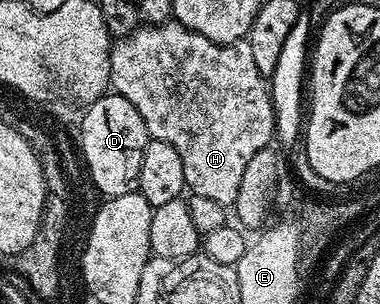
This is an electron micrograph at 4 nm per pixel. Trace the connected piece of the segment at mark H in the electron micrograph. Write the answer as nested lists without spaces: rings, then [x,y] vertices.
[[[175,21],[153,23],[137,27],[113,42],[110,73],[111,90],[138,109],[149,136],[174,145],[178,157],[182,157],[185,188],[193,195],[232,205],[250,157],[272,143],[276,130],[270,83],[258,73],[250,45],[246,41],[215,43]]]

